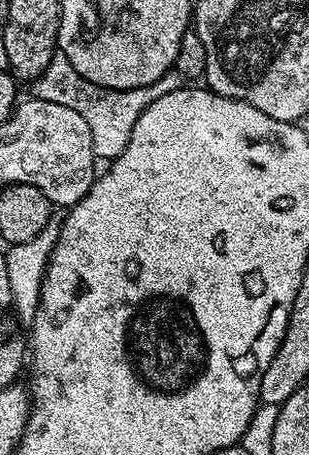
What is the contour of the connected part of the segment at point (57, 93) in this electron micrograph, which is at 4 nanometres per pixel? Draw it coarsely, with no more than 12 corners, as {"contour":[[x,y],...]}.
{"contour":[[57,54],[30,85],[77,110],[95,155],[125,150],[137,118],[180,86],[174,70],[144,88],[97,86]]}

